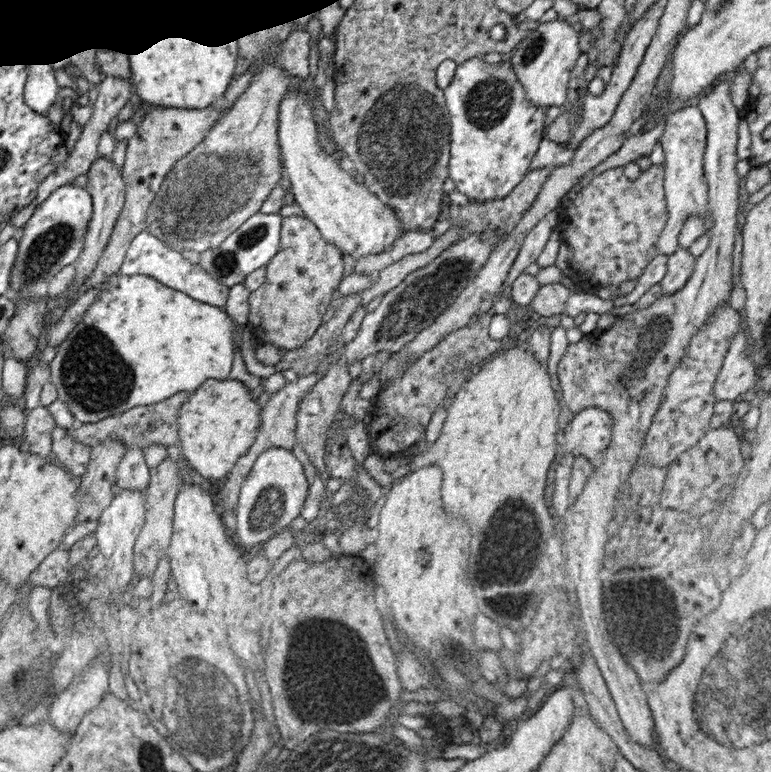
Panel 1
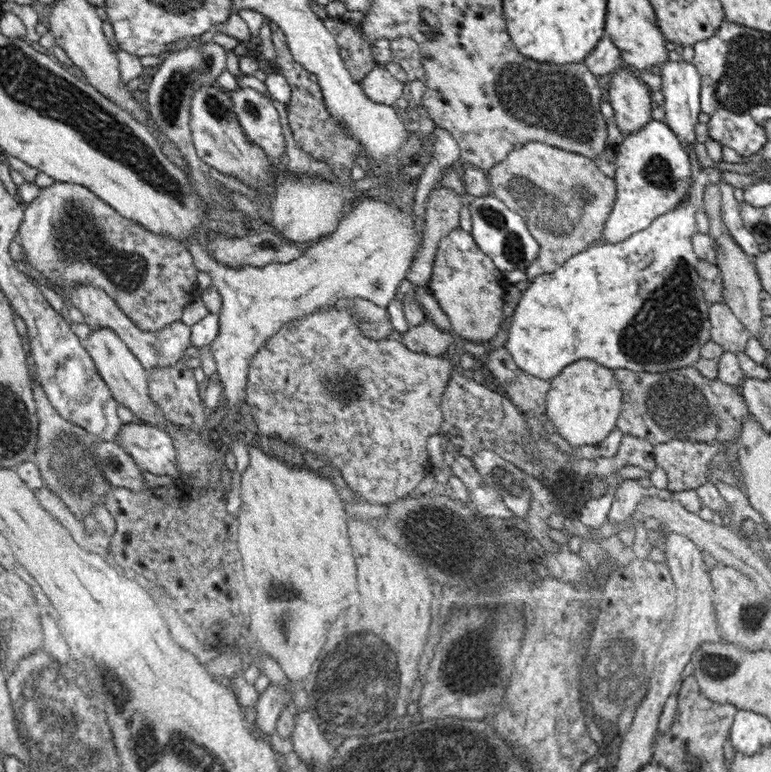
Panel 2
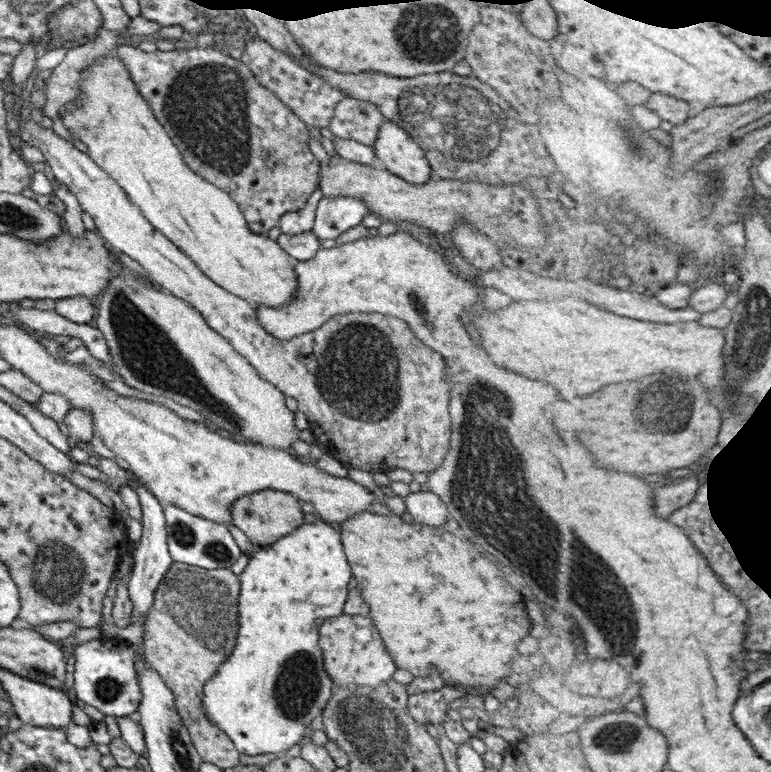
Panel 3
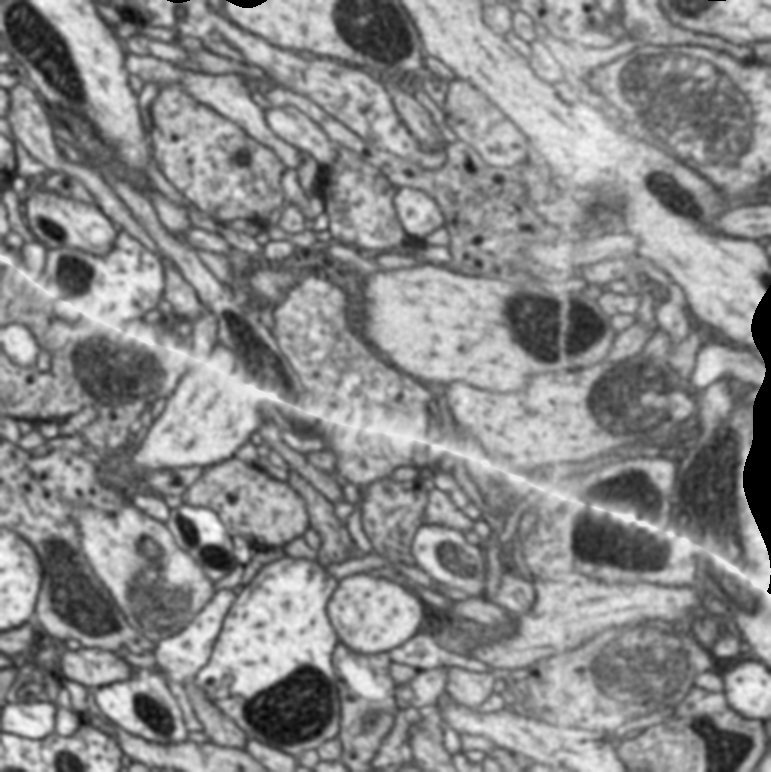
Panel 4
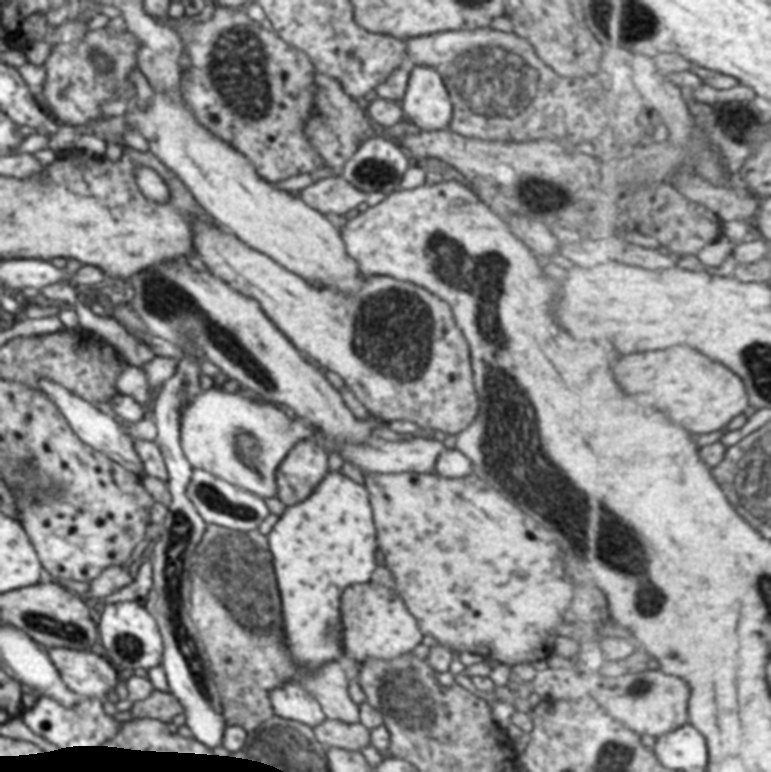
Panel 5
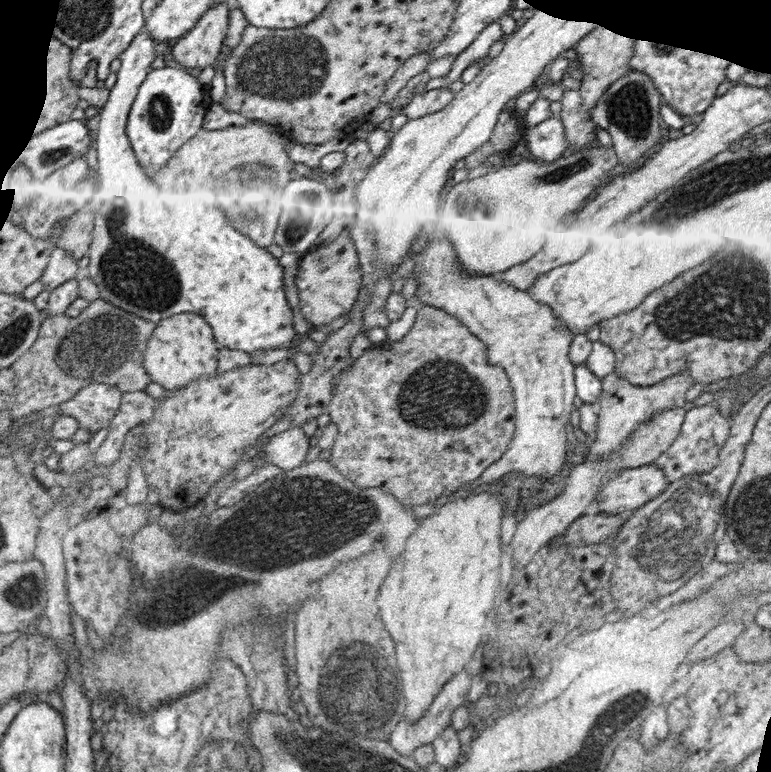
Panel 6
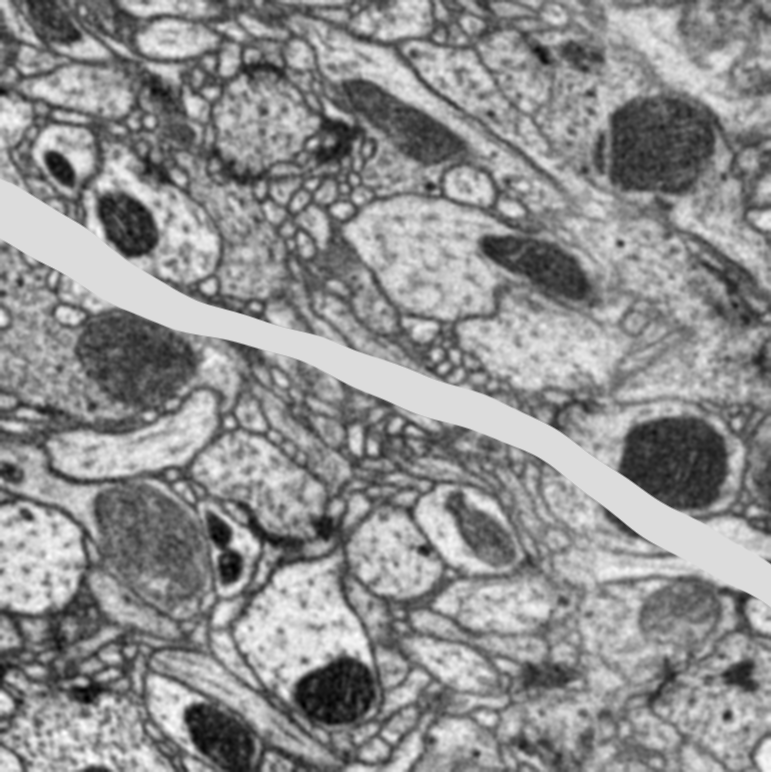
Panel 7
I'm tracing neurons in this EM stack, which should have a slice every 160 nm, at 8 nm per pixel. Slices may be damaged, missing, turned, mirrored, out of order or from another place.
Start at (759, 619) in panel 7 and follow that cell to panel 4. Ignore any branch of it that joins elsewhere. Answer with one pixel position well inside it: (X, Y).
(756, 695)

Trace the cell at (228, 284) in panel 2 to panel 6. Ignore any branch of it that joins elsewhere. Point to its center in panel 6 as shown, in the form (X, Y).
(522, 335)

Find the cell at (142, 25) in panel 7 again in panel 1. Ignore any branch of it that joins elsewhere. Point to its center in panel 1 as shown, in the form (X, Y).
(683, 138)

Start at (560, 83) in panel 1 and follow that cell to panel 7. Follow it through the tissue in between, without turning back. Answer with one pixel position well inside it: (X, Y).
(68, 155)

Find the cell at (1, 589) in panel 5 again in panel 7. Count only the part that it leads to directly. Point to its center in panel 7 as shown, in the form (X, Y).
(29, 560)

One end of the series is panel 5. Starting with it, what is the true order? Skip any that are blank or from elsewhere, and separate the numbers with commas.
5, 3, 6, 2, 4, 1, 7

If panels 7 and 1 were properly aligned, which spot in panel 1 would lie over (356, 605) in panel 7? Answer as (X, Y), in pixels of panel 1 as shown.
(181, 388)

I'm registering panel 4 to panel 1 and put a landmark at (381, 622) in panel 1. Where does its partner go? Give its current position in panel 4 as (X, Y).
(573, 463)

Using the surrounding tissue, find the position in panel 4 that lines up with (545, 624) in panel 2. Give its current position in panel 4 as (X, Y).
(592, 595)

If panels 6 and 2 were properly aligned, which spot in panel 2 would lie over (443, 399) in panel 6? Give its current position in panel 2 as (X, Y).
(335, 388)

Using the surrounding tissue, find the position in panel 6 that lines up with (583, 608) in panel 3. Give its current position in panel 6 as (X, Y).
(170, 577)

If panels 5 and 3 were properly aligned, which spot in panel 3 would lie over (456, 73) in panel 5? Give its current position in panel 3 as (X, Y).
(427, 116)

